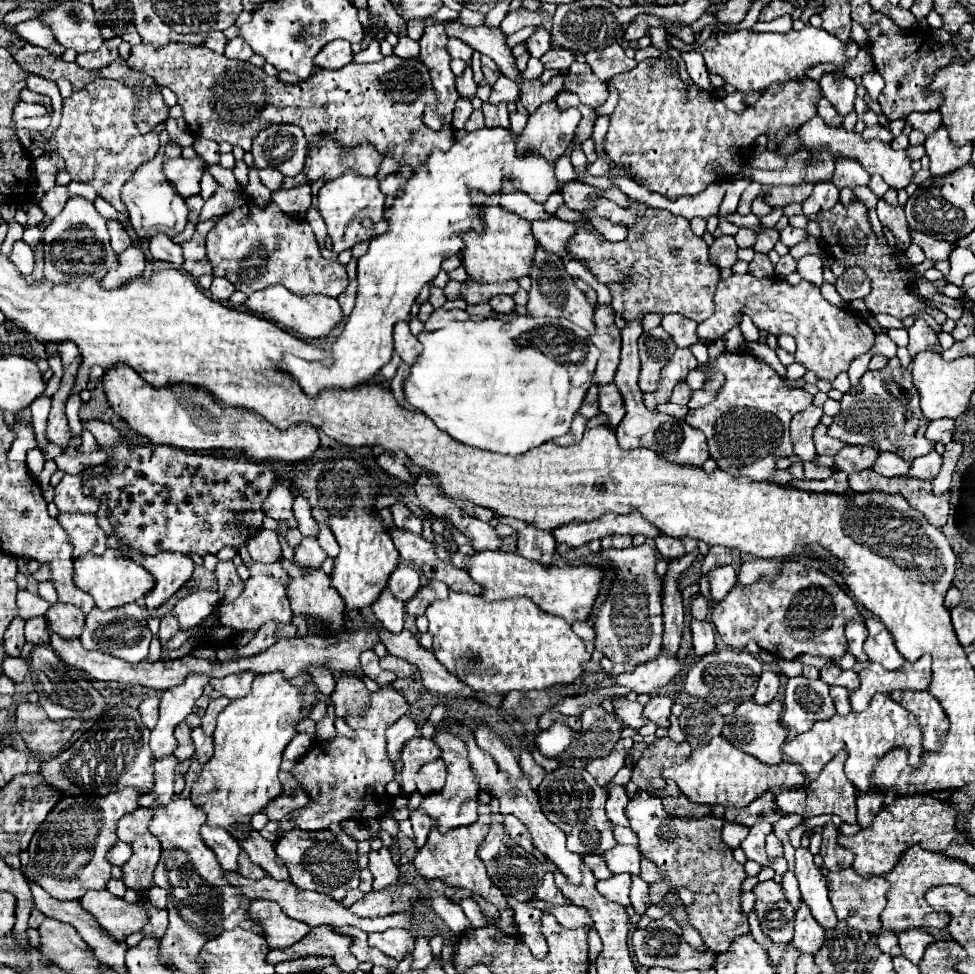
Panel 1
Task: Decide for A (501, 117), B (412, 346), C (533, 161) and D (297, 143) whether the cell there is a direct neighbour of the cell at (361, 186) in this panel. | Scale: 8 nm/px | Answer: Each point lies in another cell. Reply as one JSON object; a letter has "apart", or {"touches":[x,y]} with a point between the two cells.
{"A":"apart","B":"apart","C":{"touches":[385,227]},"D":"apart"}

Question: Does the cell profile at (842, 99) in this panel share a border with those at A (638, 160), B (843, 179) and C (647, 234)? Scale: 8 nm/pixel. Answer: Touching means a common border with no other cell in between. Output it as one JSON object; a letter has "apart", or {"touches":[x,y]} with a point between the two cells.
{"A":{"touches":[820,88]},"B":"apart","C":"apart"}

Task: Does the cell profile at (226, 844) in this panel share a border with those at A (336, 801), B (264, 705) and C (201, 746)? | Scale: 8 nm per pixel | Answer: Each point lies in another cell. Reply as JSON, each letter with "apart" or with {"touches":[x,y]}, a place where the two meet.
{"A":"apart","B":{"touches":[221,827]},"C":"apart"}

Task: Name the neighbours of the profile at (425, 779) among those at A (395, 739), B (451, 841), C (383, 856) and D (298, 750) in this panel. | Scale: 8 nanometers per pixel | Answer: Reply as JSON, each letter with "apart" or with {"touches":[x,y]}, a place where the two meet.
{"A":"apart","B":"apart","C":"apart","D":"apart"}

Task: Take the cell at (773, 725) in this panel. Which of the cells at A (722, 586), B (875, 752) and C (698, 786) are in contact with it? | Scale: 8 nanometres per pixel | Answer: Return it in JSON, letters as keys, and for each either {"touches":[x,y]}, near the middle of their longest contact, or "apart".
{"A":"apart","B":{"touches":[782,747]},"C":{"touches":[749,753]}}

